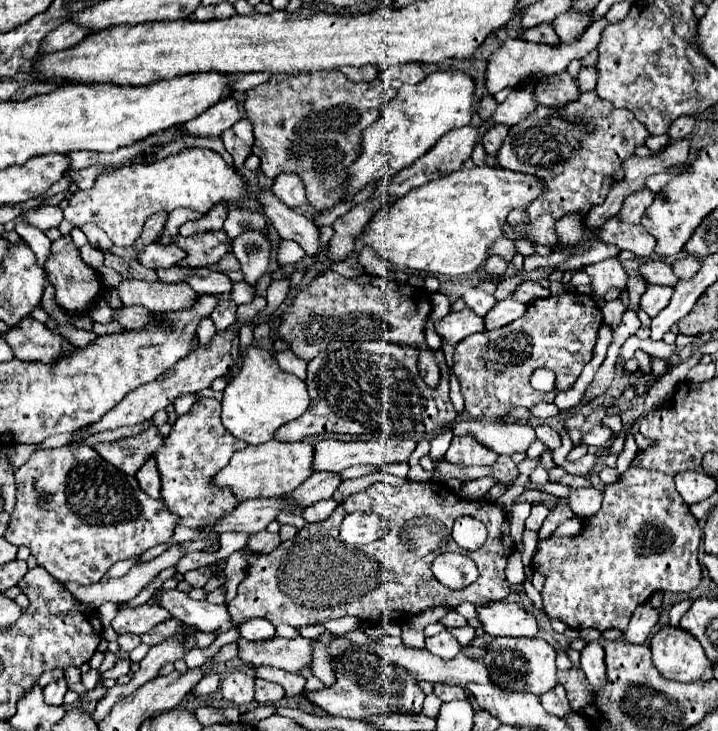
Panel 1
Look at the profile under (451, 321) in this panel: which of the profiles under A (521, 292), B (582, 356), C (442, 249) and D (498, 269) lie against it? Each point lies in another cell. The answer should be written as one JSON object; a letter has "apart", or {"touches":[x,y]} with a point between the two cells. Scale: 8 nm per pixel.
{"A":"apart","B":{"touches":[468,336]},"C":"apart","D":"apart"}

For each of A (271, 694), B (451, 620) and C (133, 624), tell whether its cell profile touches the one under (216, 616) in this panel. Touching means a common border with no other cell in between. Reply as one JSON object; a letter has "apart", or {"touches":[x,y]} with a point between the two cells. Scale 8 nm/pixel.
{"A":"apart","B":"apart","C":{"touches":[164,608]}}

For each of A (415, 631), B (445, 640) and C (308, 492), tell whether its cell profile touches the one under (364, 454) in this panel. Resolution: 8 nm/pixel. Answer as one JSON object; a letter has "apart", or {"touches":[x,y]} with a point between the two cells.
{"A":"apart","B":"apart","C":{"touches":[327,470]}}

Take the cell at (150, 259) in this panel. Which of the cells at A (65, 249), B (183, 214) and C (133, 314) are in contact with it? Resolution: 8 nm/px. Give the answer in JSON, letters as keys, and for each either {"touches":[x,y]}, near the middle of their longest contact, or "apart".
{"A":"apart","B":{"touches":[163,244]},"C":"apart"}

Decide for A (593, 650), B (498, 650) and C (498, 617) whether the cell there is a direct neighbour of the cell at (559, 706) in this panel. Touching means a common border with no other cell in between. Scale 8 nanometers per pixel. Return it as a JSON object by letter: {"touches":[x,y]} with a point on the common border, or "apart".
{"A":"apart","B":{"touches":[548,690]},"C":"apart"}

